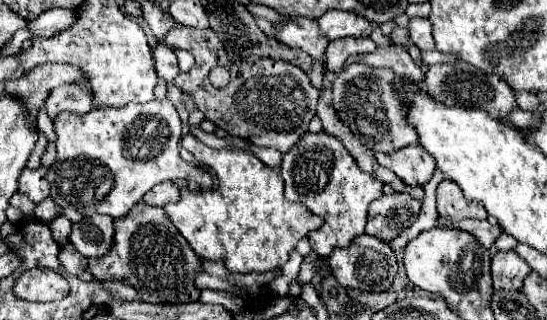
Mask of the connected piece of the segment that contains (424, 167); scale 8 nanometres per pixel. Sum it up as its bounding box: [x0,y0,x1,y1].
[374,144,436,186]

